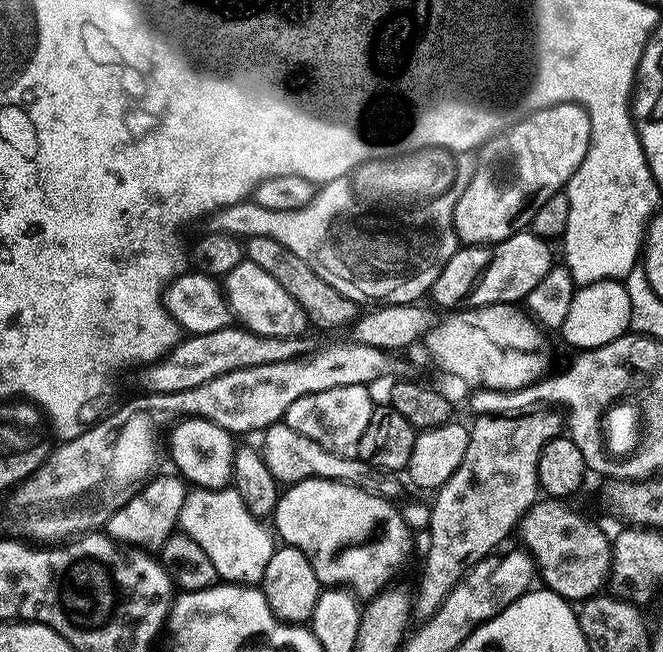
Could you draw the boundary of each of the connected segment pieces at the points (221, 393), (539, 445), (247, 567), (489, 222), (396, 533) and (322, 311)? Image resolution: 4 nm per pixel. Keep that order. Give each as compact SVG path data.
M349 342L349 344L334 344L330 348L321 347L309 358L278 362L266 366L254 366L246 370L234 370L230 374L222 374L202 386L194 386L190 390L182 390L174 394L137 395L137 400L128 400L124 408L117 412L109 411L99 422L85 427L78 438L57 443L57 448L49 451L44 459L44 465L17 485L13 495L12 524L21 537L32 542L58 542L75 534L83 534L91 530L100 530L107 525L115 512L122 510L130 498L140 493L141 488L148 483L153 475L152 467L156 464L156 443L161 443L162 432L156 427L163 422L164 416L171 418L201 416L203 420L214 422L225 428L227 432L263 433L272 424L283 421L286 410L290 410L293 402L298 402L306 394L318 394L318 390L334 390L334 386L354 386L355 384L375 385L375 380L384 380L387 376L396 378L401 375L404 364L399 355L383 348L366 346Z
M528 410L523 414L506 416L478 416L471 422L473 424L468 428L468 445L462 458L462 466L458 466L458 470L450 474L448 481L435 493L436 501L432 500L430 504L432 513L426 532L427 535L432 535L432 545L429 546L428 557L424 560L420 593L415 593L412 602L412 615L420 622L428 621L435 614L442 602L446 602L450 592L459 586L464 575L479 560L493 555L499 549L496 547L511 532L513 535L514 529L538 499L540 451L562 432L562 416L556 410Z
M193 487L184 499L178 528L210 554L210 562L214 562L221 581L252 586L266 574L266 562L270 562L274 551L273 533L264 524L267 523L248 509L235 487Z
M555 104L549 108L532 112L511 125L491 144L485 143L482 148L482 159L473 174L469 186L462 194L455 208L456 235L465 245L495 246L510 238L516 232L525 231L531 225L534 214L546 198L565 187L564 183L579 170L588 156L588 147L593 147L594 137L587 108L581 104Z
M303 480L281 491L276 501L274 532L287 547L302 550L312 560L321 585L343 586L357 597L371 598L380 591L382 582L393 579L412 544L401 509L392 503L391 499L366 494L353 484Z
M249 236L246 240L246 259L266 270L266 274L270 274L270 278L274 278L274 282L278 282L278 286L282 286L282 290L290 294L290 298L297 300L313 325L317 324L320 328L340 328L343 324L351 325L355 321L358 315L357 301L343 296L338 290L334 290L334 286L322 282L315 270L302 262L302 258L294 254L294 250L286 250L282 242L274 242L274 238Z

